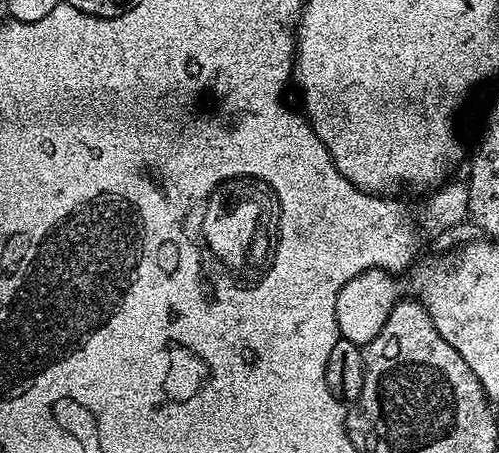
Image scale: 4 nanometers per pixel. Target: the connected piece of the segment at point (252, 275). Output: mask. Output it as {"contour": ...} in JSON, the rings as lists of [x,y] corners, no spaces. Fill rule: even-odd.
{"contour":[[[249,175],[247,177],[234,176],[230,179],[223,181],[217,190],[211,194],[210,198],[203,201],[195,202],[189,210],[189,216],[184,220],[183,226],[187,235],[191,233],[199,233],[199,243],[203,243],[205,247],[209,247],[207,255],[211,259],[217,259],[217,267],[213,271],[209,271],[209,275],[203,275],[201,271],[197,274],[199,277],[199,289],[203,293],[207,293],[207,301],[221,301],[223,299],[223,293],[227,295],[251,295],[258,290],[258,285],[261,282],[268,282],[270,278],[269,268],[271,261],[275,258],[275,248],[279,242],[279,228],[281,227],[281,211],[279,210],[279,204],[277,203],[277,193],[269,187],[269,183],[265,183],[263,179],[258,178],[257,175]]]}

